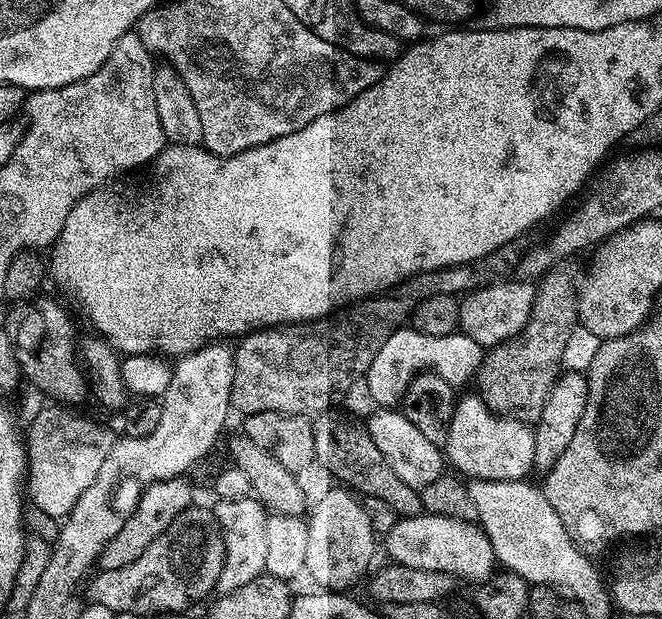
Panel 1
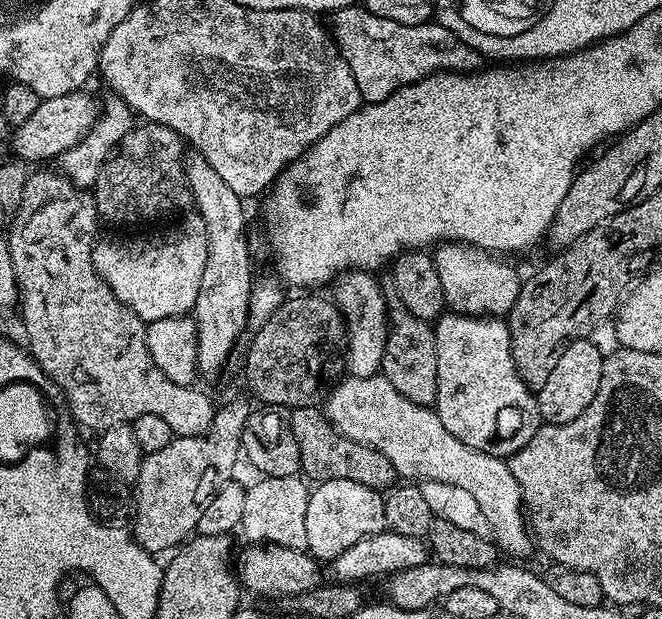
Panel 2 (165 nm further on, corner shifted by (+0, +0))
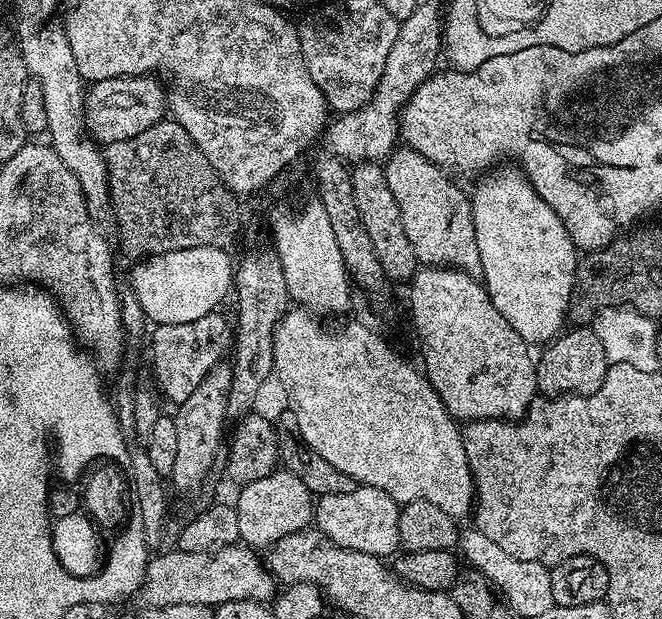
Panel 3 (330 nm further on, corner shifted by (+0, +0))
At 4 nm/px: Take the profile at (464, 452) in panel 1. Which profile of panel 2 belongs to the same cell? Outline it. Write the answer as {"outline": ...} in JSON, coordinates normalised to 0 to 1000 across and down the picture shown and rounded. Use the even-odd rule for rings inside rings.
{"outline":[[[678,502],[657,519],[662,624],[656,664],[692,708],[724,730],[770,740],[819,691],[805,628],[789,617],[770,559],[770,533],[760,515],[696,511]]]}

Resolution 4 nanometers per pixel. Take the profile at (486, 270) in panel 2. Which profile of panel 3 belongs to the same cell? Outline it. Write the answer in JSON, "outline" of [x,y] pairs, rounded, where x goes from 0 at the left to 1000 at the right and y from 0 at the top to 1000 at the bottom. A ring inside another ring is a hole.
{"outline":[[[615,236],[600,237],[585,254],[579,275],[589,313],[595,313],[595,326],[601,326],[607,346],[607,372],[613,372],[619,397],[625,397],[630,422],[640,430],[690,433],[693,439],[724,447],[728,417],[722,410],[722,378],[713,357],[708,312],[701,312],[672,273],[651,265]]]}

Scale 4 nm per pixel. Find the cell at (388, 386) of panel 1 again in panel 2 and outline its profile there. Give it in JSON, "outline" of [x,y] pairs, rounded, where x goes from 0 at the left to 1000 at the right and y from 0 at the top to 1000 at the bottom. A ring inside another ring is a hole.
{"outline":[[[550,436],[515,439],[498,465],[498,478],[508,496],[529,512],[529,522],[523,530],[523,595],[530,606],[541,611],[565,607],[574,601],[577,572],[583,565],[586,544],[586,493],[562,446],[566,444]]]}

